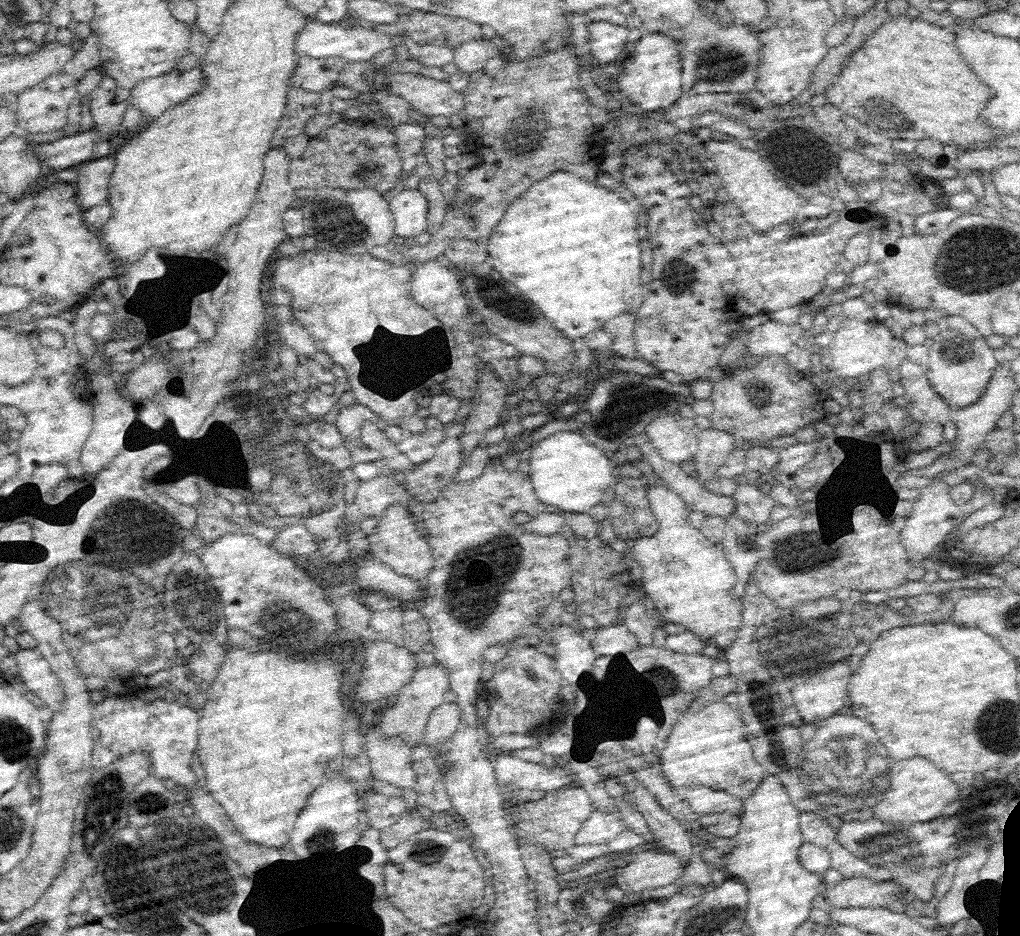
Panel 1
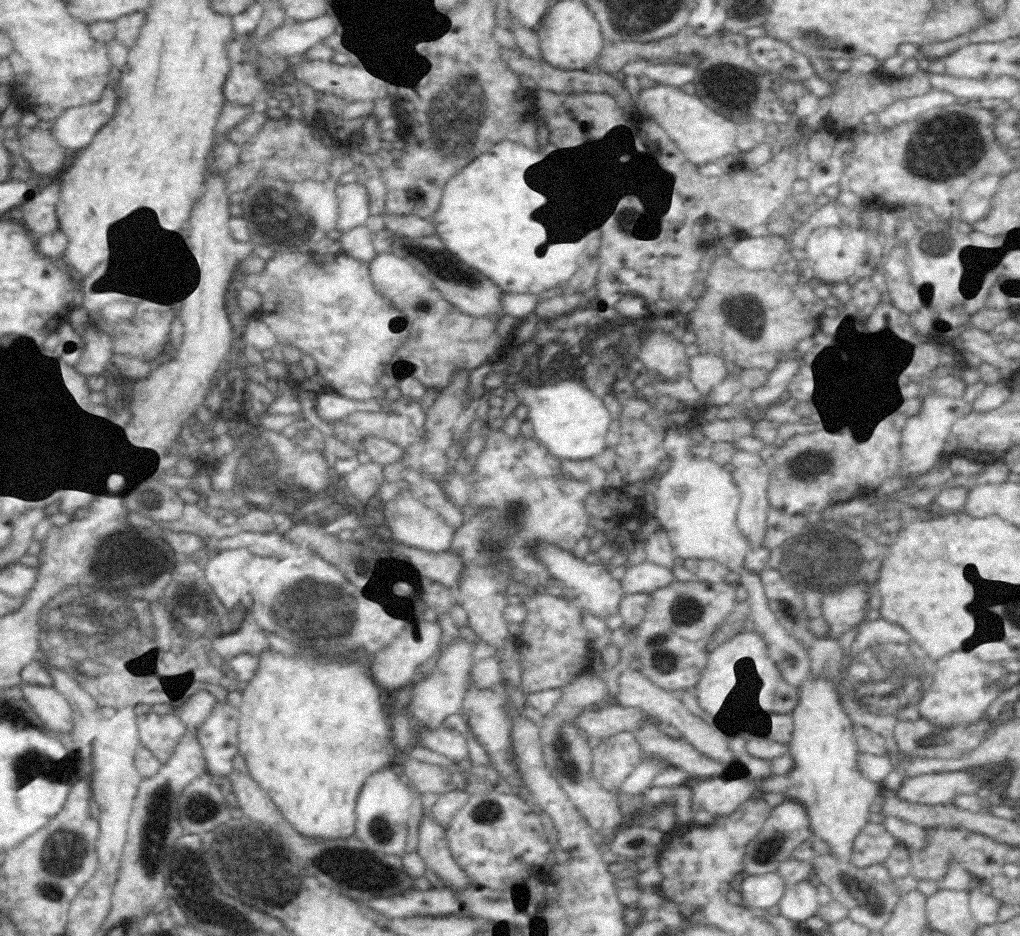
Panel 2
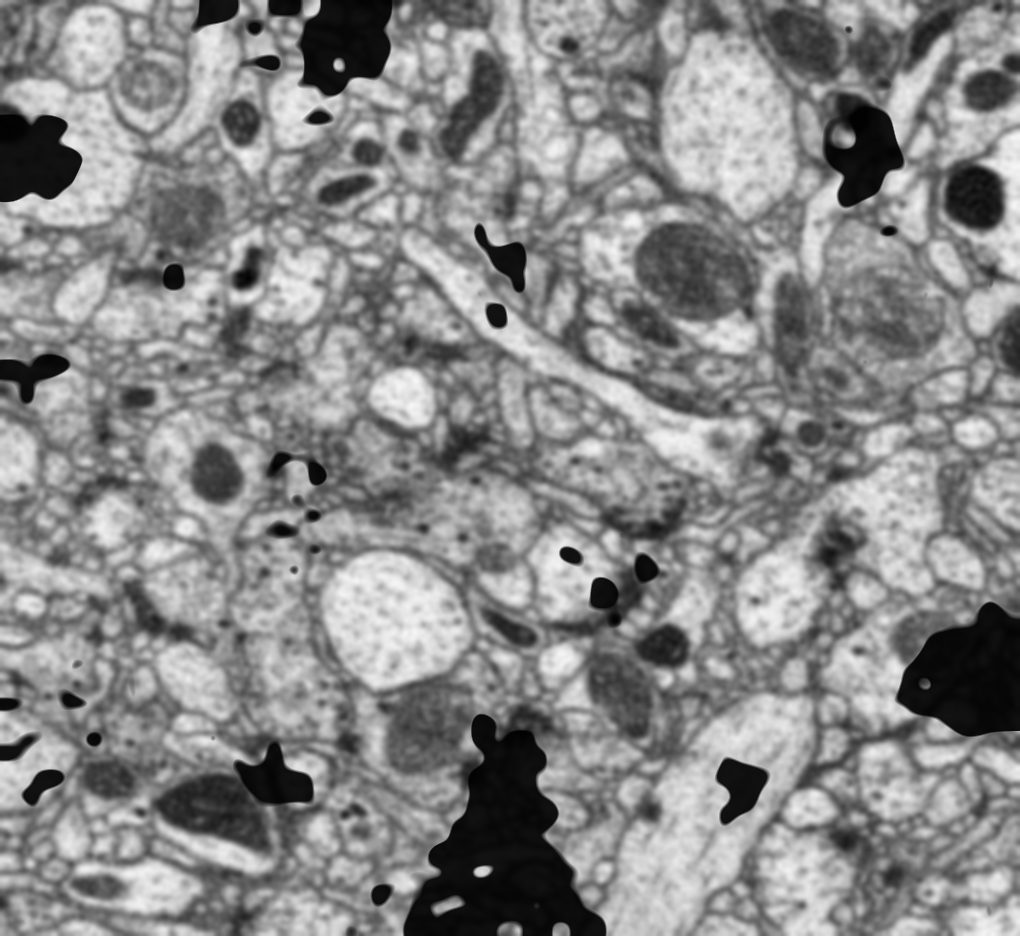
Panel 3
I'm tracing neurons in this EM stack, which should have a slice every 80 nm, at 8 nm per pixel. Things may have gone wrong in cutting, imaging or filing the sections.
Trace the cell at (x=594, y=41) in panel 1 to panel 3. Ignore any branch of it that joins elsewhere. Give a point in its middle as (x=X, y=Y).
(x=320, y=833)

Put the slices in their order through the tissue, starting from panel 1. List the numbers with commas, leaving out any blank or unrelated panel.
1, 2, 3

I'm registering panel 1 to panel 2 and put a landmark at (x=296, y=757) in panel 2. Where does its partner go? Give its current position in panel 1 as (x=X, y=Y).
(x=250, y=766)

